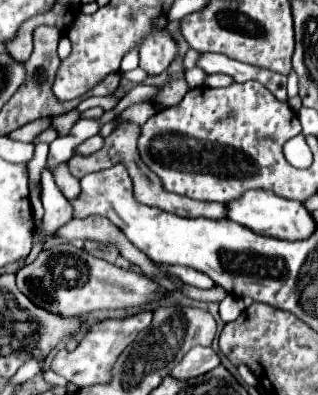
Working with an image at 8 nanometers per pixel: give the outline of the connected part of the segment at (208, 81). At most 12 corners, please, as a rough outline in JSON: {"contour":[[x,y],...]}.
{"contour":[[220,73],[204,79],[206,87],[224,87],[234,83],[230,75]]}

